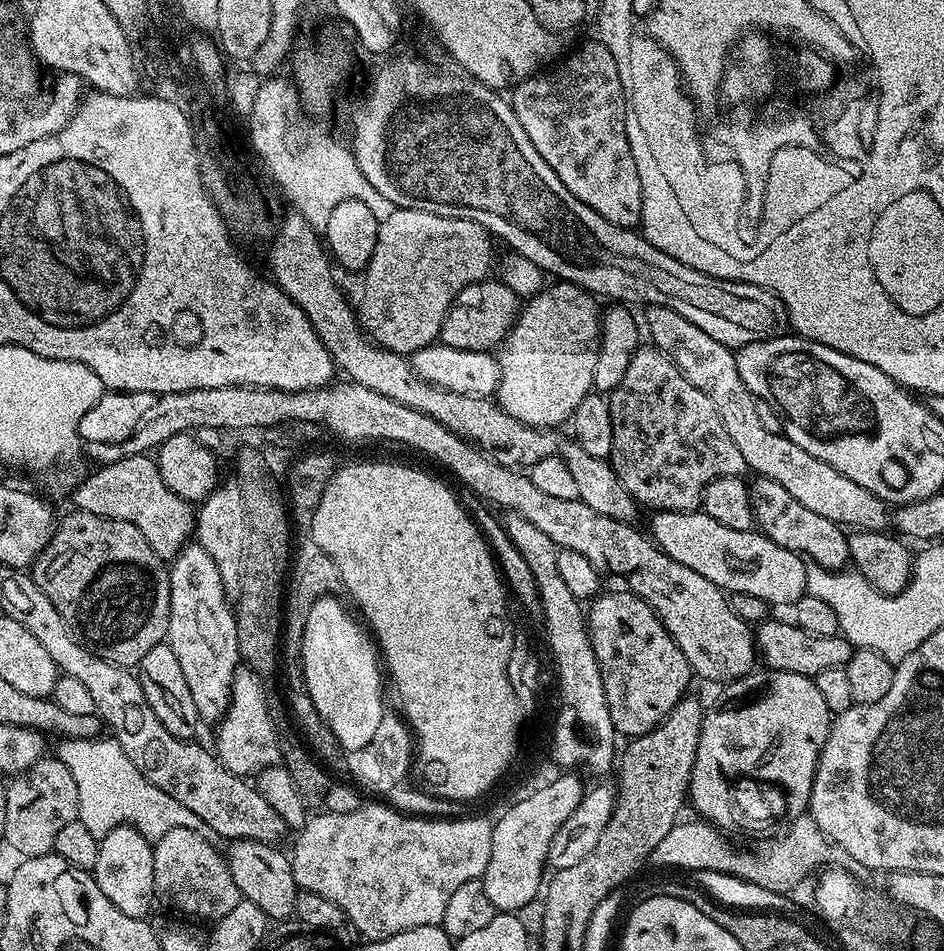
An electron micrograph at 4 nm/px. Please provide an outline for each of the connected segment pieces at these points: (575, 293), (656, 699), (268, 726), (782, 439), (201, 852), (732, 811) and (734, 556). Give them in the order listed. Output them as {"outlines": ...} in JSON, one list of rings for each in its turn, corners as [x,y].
{"outlines":[[[[552,282],[549,288],[544,288],[532,301],[525,303],[521,307],[520,315],[516,318],[516,325],[508,331],[508,336],[504,343],[498,349],[498,361],[500,363],[500,381],[496,386],[495,401],[500,408],[510,416],[516,418],[518,422],[522,422],[531,428],[541,430],[556,430],[561,427],[570,418],[570,414],[574,414],[574,406],[578,406],[578,402],[582,402],[582,398],[586,398],[592,391],[592,379],[594,378],[594,362],[598,362],[598,350],[600,349],[600,321],[602,319],[601,309],[598,307],[597,297],[588,292],[584,288],[579,288],[576,284],[567,282]]],[[[621,590],[617,596],[604,595],[597,595],[587,609],[588,633],[592,639],[594,654],[598,658],[598,666],[602,670],[602,686],[606,686],[610,718],[621,737],[635,738],[654,730],[675,710],[678,702],[689,691],[688,683],[694,680],[694,673],[686,662],[686,654],[678,650],[674,638],[670,638],[664,623],[646,601],[627,590]]],[[[247,666],[237,668],[228,708],[215,725],[217,728],[214,755],[223,768],[236,776],[248,778],[261,772],[263,768],[281,763],[282,740],[281,737],[276,737],[276,728],[272,725],[271,714],[268,713],[268,700],[264,697],[263,688],[265,687],[262,682]]],[[[652,306],[647,309],[647,312],[648,328],[646,324],[646,332],[647,335],[648,332],[652,335],[651,343],[660,351],[665,352],[676,363],[678,370],[682,370],[684,377],[694,382],[694,386],[698,386],[698,390],[702,390],[702,394],[706,394],[714,402],[722,418],[722,426],[726,426],[726,434],[730,434],[734,446],[738,446],[742,458],[746,458],[746,466],[749,470],[756,476],[765,476],[778,482],[778,486],[786,489],[793,498],[798,498],[802,506],[814,510],[814,514],[822,514],[822,518],[830,518],[838,525],[856,524],[852,526],[869,532],[885,531],[889,527],[891,513],[884,501],[878,499],[870,490],[858,486],[858,482],[850,482],[850,478],[838,474],[834,466],[826,466],[826,462],[814,458],[814,454],[806,454],[802,446],[794,446],[794,442],[790,442],[788,436],[771,432],[766,430],[766,426],[762,426],[762,421],[758,419],[757,399],[746,386],[746,382],[742,382],[742,374],[738,374],[736,352],[733,349],[722,346],[722,342],[714,342],[710,334],[698,330],[694,322],[686,322],[686,318],[682,318],[682,314],[674,314],[674,310]]],[[[175,828],[155,841],[154,854],[154,890],[155,899],[160,900],[168,908],[173,908],[184,918],[193,921],[208,920],[215,922],[226,918],[234,906],[238,906],[241,894],[238,886],[234,886],[234,878],[228,869],[228,861],[211,844],[211,839],[202,834],[194,834],[194,830]]],[[[753,670],[740,680],[731,681],[727,685],[728,688],[724,692],[724,701],[717,706],[716,709],[709,711],[704,717],[704,722],[700,726],[700,737],[698,738],[698,750],[694,758],[694,770],[692,771],[692,780],[688,784],[688,794],[690,797],[690,804],[696,807],[695,814],[697,817],[703,818],[709,824],[715,826],[720,830],[729,830],[728,828],[737,828],[740,832],[754,832],[754,834],[762,833],[762,822],[764,821],[763,815],[756,814],[753,820],[747,820],[742,813],[741,809],[733,803],[732,799],[732,785],[737,778],[746,780],[759,780],[762,784],[773,784],[775,788],[780,788],[784,791],[786,798],[786,810],[784,811],[785,817],[793,818],[802,815],[809,811],[812,803],[812,787],[814,786],[816,767],[820,762],[820,755],[822,754],[823,747],[826,746],[826,740],[830,734],[830,726],[832,725],[834,714],[826,706],[826,701],[822,699],[822,694],[818,690],[815,679],[811,676],[803,676],[802,674],[790,674],[789,672],[778,672],[775,670]]],[[[703,510],[694,512],[653,511],[651,539],[674,562],[690,566],[702,578],[710,578],[725,593],[754,594],[770,606],[791,606],[806,594],[808,564],[799,552],[791,552],[775,544],[759,531],[730,530],[722,522],[714,522]]]]}

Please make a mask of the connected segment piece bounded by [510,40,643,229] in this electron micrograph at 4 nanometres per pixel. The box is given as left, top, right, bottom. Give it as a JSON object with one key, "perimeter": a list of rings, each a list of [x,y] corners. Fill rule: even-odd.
{"perimeter":[[[599,40],[586,42],[578,48],[579,46],[573,49],[561,62],[553,63],[547,70],[541,70],[534,76],[527,76],[525,80],[520,81],[511,89],[510,103],[516,115],[514,124],[515,127],[526,130],[526,138],[530,138],[530,142],[534,142],[534,150],[538,150],[538,154],[542,154],[542,158],[546,158],[546,166],[550,166],[550,170],[554,170],[554,174],[558,174],[558,178],[562,178],[562,186],[566,186],[566,190],[570,190],[570,194],[574,194],[574,198],[578,198],[578,202],[590,206],[590,210],[602,214],[602,218],[606,218],[606,222],[614,222],[614,226],[635,229],[640,224],[642,214],[643,184],[638,178],[638,166],[632,157],[630,142],[627,141],[627,131],[624,128],[624,96],[618,74],[620,62]]]}

